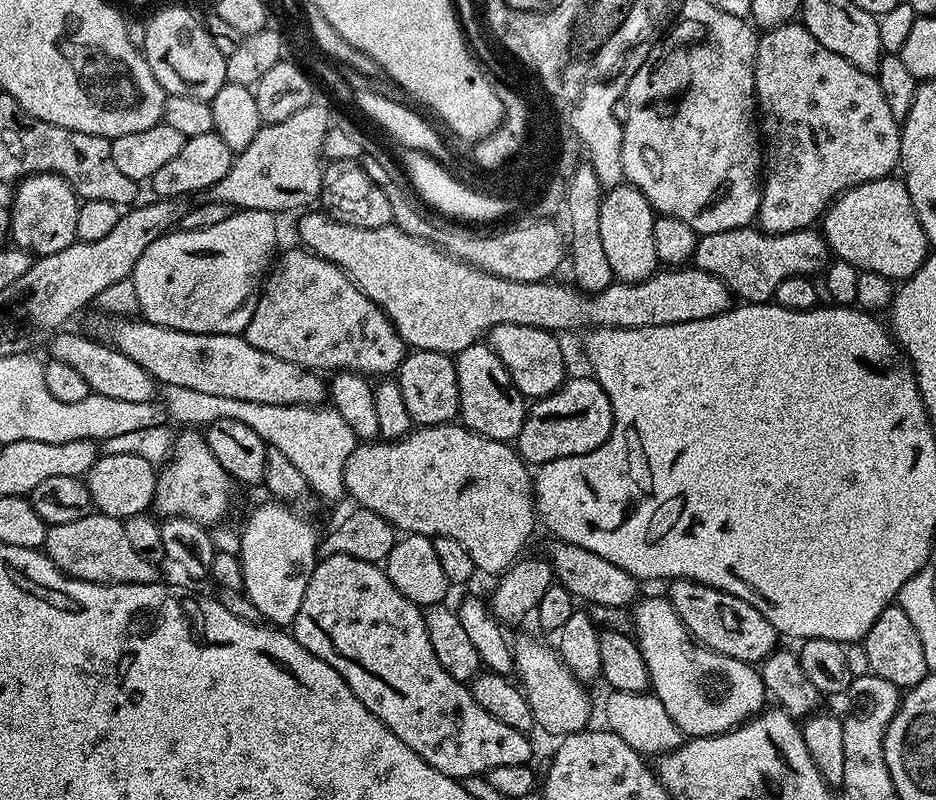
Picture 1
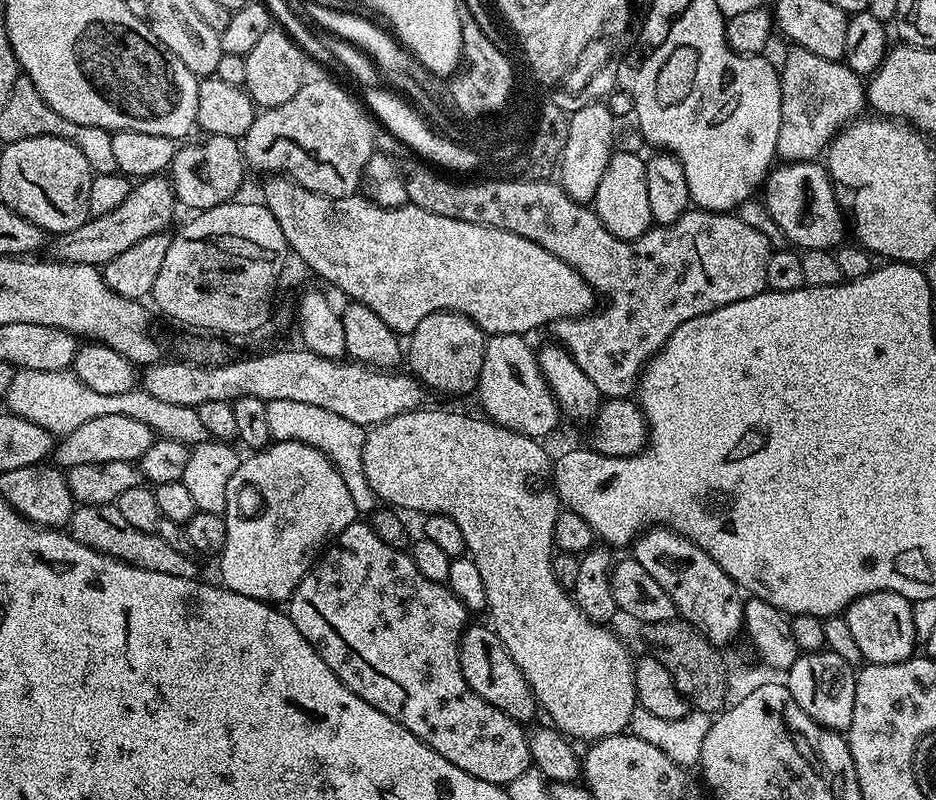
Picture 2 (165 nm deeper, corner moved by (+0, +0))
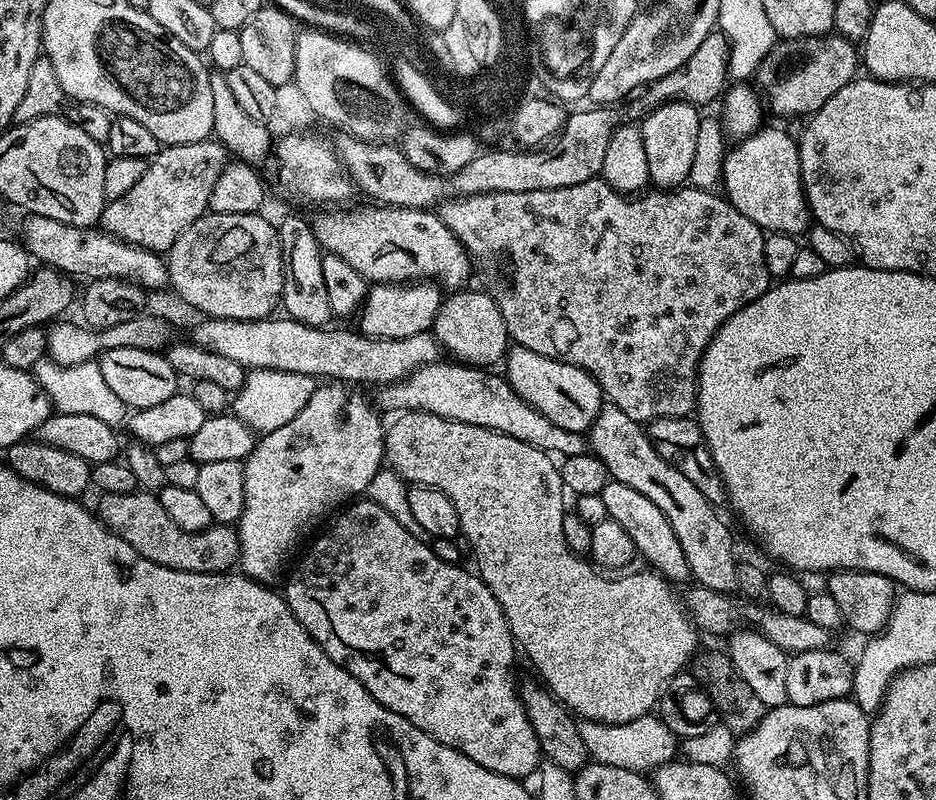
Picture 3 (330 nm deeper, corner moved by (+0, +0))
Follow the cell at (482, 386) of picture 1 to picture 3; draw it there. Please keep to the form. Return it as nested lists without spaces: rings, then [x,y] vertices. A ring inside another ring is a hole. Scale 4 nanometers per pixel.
[[[519,346],[509,347],[508,355],[502,361],[502,372],[509,386],[523,400],[530,402],[534,410],[546,414],[550,422],[562,426],[562,430],[587,433],[606,403],[606,397],[601,392],[598,382],[589,372],[561,360],[534,354],[534,350],[526,350]]]

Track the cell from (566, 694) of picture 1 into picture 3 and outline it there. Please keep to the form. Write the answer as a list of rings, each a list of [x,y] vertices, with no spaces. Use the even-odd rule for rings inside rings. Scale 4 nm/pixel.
[[[405,412],[397,415],[395,419],[392,425],[390,423],[387,425],[384,434],[384,459],[387,467],[396,471],[409,485],[421,484],[437,488],[450,498],[450,502],[454,502],[454,510],[458,510],[458,522],[463,539],[468,539],[476,551],[475,571],[490,590],[490,594],[494,594],[498,606],[502,606],[502,614],[510,626],[513,640],[516,641],[519,651],[523,655],[525,652],[529,662],[536,667],[535,675],[539,677],[544,687],[581,721],[592,720],[596,724],[625,724],[649,715],[659,705],[660,697],[663,696],[668,683],[693,663],[698,652],[698,647],[696,648],[698,629],[688,615],[678,592],[676,596],[675,590],[672,589],[675,587],[655,570],[629,571],[627,574],[617,575],[620,576],[617,580],[611,580],[608,577],[611,575],[597,570],[585,557],[572,553],[570,546],[566,546],[566,538],[562,534],[566,489],[560,477],[557,461],[549,453],[538,450],[526,442],[518,442],[518,438],[510,438],[506,434],[498,434],[482,426],[470,426],[466,422],[438,418],[438,414],[429,412]]]

